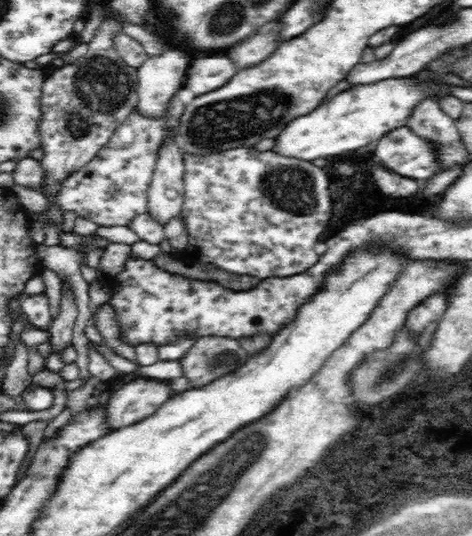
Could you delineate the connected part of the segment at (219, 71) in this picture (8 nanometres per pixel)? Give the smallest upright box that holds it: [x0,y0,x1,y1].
[184,56,238,96]

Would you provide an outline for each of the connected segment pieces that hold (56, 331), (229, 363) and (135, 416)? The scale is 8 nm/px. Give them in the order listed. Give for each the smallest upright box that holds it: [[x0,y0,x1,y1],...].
[[45,281,78,372],[178,337,250,387],[105,376,171,432]]

